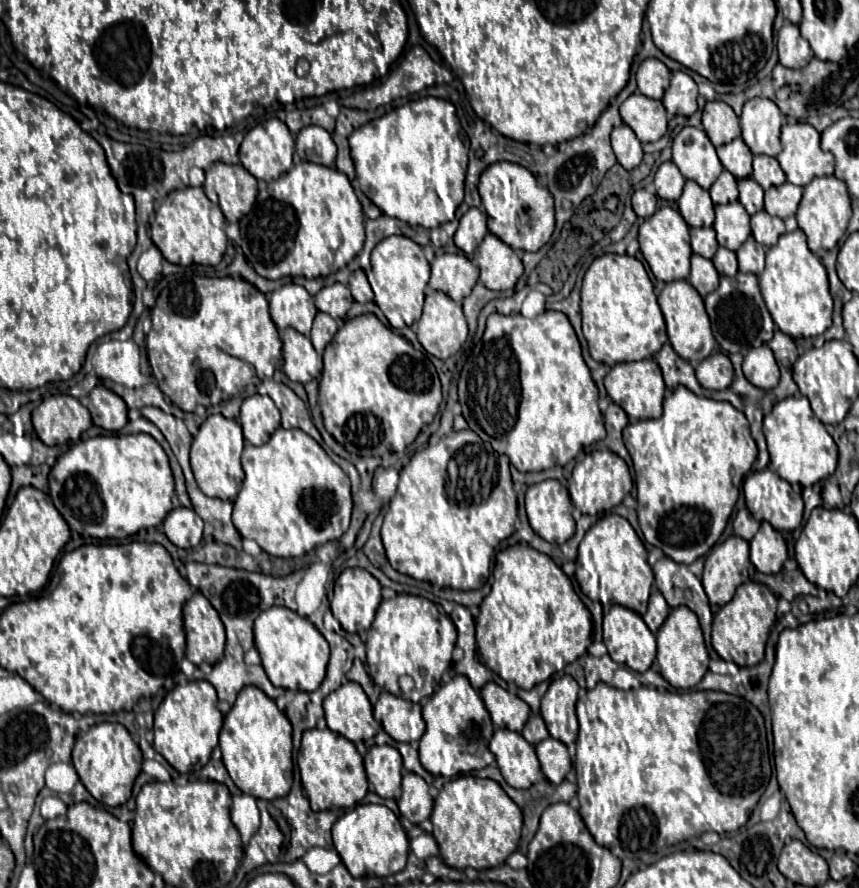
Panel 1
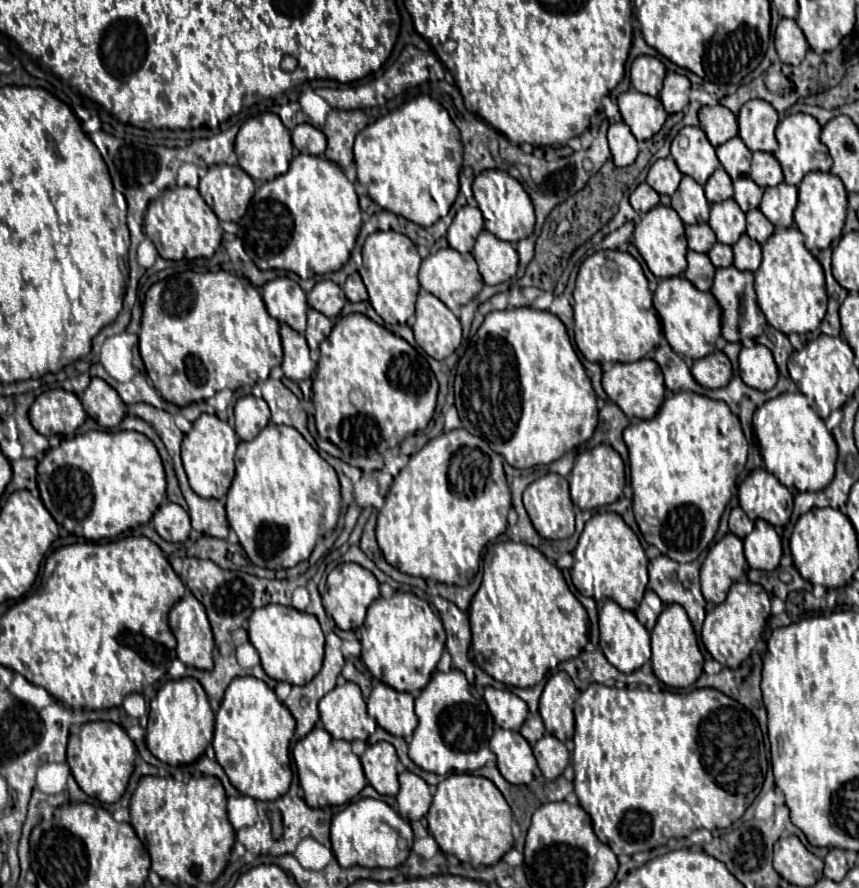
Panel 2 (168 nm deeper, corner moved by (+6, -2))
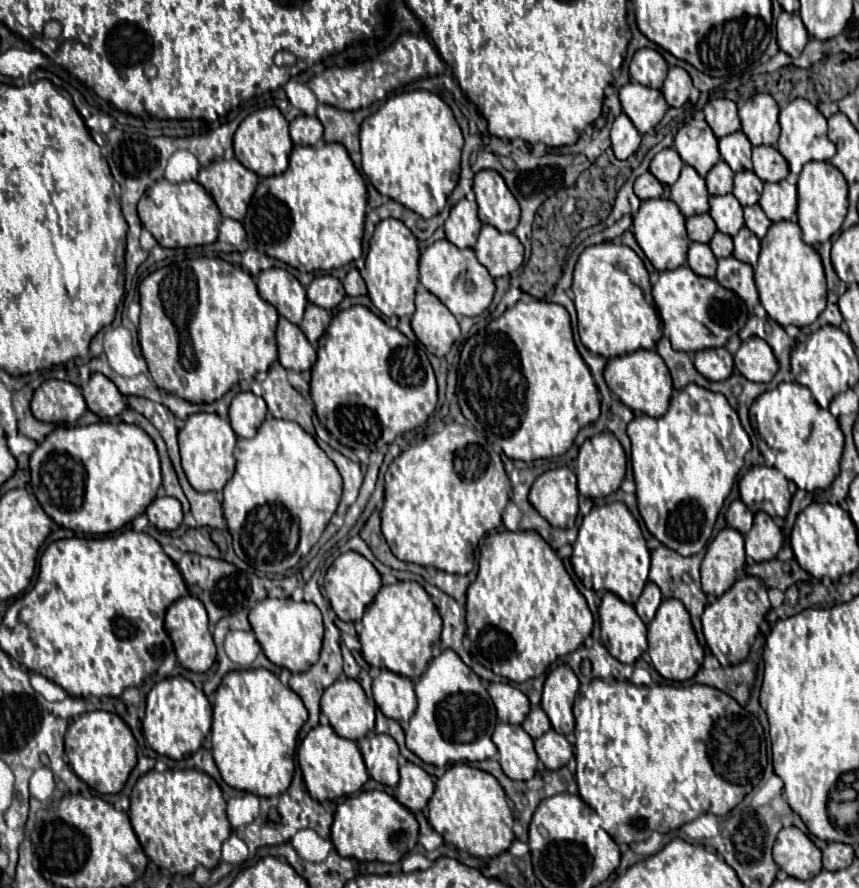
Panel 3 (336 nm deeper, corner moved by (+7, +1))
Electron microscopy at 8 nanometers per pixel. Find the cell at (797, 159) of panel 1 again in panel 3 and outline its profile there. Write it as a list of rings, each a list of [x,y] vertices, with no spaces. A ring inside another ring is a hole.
[[[805,99],[791,101],[779,113],[779,123],[781,123],[781,137],[779,137],[777,149],[787,159],[789,171],[793,175],[799,175],[803,165],[809,161],[829,161],[835,155],[835,145],[827,139],[827,119],[813,103]]]

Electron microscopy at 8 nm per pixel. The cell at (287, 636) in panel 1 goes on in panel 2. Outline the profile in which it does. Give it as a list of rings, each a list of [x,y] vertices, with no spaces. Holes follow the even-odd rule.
[[[268,604],[252,612],[248,620],[248,636],[260,654],[262,668],[266,674],[278,682],[288,682],[302,686],[310,682],[322,668],[324,658],[324,634],[318,618],[300,612],[292,606]]]

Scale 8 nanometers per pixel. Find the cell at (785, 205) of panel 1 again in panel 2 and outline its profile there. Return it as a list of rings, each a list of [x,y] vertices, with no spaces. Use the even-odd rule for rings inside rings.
[[[782,182],[774,188],[764,190],[760,210],[778,230],[782,230],[782,228],[792,226],[792,222],[794,222],[792,212],[796,208],[796,198],[798,198],[796,186],[790,186],[790,184]]]

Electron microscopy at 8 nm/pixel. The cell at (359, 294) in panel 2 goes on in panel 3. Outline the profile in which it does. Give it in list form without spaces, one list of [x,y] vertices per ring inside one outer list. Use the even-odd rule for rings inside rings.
[[[355,267],[349,269],[347,277],[343,279],[343,287],[345,287],[345,293],[347,295],[367,295],[365,281],[361,279],[361,275],[359,275],[359,271]]]

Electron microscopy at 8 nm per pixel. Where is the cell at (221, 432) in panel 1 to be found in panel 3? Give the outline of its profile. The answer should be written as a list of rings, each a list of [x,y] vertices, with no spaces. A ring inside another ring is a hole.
[[[199,411],[187,417],[185,427],[179,431],[179,449],[183,469],[193,489],[197,489],[199,493],[207,493],[207,491],[221,491],[225,487],[225,483],[235,473],[235,457],[233,457],[235,441],[237,435],[233,433],[229,421],[221,419],[217,413]]]

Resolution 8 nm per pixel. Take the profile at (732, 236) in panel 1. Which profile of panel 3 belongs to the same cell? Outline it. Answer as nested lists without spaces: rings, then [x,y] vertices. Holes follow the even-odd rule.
[[[731,193],[711,195],[709,205],[709,215],[713,217],[717,229],[729,237],[735,237],[737,231],[743,227],[743,207],[739,205],[739,201]]]

